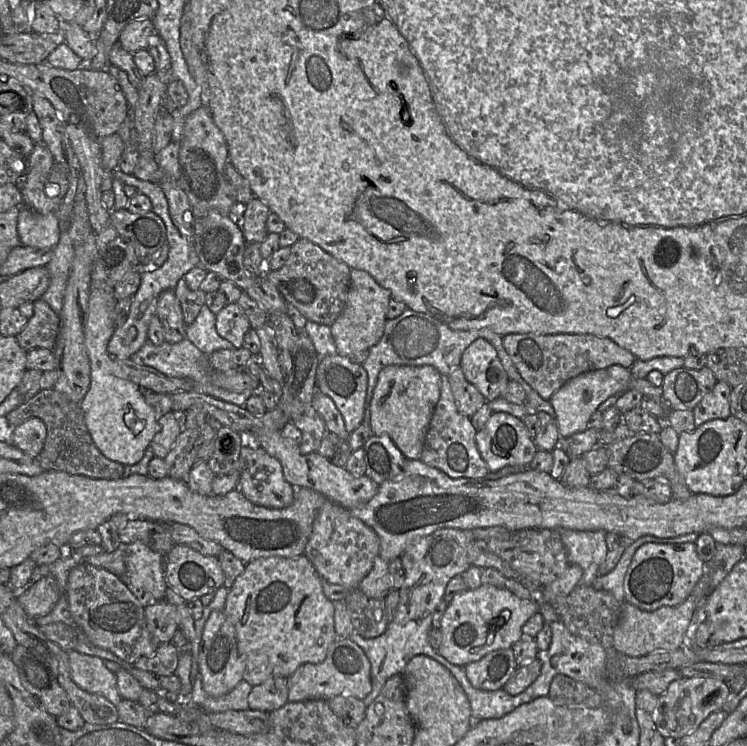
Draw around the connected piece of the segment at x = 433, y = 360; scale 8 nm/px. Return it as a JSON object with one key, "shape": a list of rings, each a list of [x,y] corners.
{"shape":[[[409,308],[394,319],[387,319],[380,341],[369,349],[368,358],[361,364],[368,375],[365,407],[370,407],[378,375],[384,367],[389,365],[431,365],[441,375],[449,376],[456,367],[460,366],[465,349],[477,338],[486,339],[495,349],[499,344],[504,346],[503,337],[488,328],[453,330],[434,316]]]}

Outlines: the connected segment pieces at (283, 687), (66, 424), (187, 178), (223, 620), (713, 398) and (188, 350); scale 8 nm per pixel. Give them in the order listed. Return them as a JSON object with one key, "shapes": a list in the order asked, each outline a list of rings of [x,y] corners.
{"shapes":[[[[275,676],[264,683],[253,686],[249,696],[249,709],[272,712],[288,702],[288,678]]],[[[54,389],[41,390],[6,415],[6,420],[13,429],[29,418],[39,418],[46,426],[45,443],[37,457],[43,470],[60,471],[94,479],[117,480],[123,478],[124,465],[107,459],[94,444],[80,403],[71,401],[66,395]]],[[[202,105],[185,118],[178,158],[181,175],[177,184],[188,197],[196,217],[204,216],[209,210],[228,216],[231,207],[237,202],[235,190],[225,175],[226,165],[230,162],[228,148],[209,107]]],[[[224,610],[211,612],[205,623],[199,652],[199,671],[203,689],[211,697],[229,693],[244,679],[246,662],[238,650],[236,630]]],[[[717,381],[713,389],[692,409],[696,427],[714,419],[726,419],[730,412],[731,386],[724,381]]],[[[184,338],[178,343],[168,343],[164,341],[160,345],[154,345],[147,340],[130,359],[138,365],[154,368],[169,378],[184,378],[189,380],[192,383],[192,391],[197,391],[222,401],[245,407],[249,397],[257,391],[245,390],[237,393],[213,385],[209,378],[210,367],[206,356],[207,355],[202,353],[189,340]]]]}

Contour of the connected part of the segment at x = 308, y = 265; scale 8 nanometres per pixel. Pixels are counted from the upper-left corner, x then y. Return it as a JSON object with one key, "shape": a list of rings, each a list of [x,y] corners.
{"shape":[[[299,237],[290,248],[286,263],[279,270],[269,270],[266,279],[277,288],[286,303],[294,305],[306,320],[331,326],[345,308],[351,268],[306,238]]]}

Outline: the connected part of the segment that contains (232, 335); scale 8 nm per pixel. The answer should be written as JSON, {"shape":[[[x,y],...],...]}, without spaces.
{"shape":[[[237,303],[229,304],[224,306],[215,316],[217,333],[233,344],[236,349],[243,348],[244,336],[251,326],[241,307]]]}

